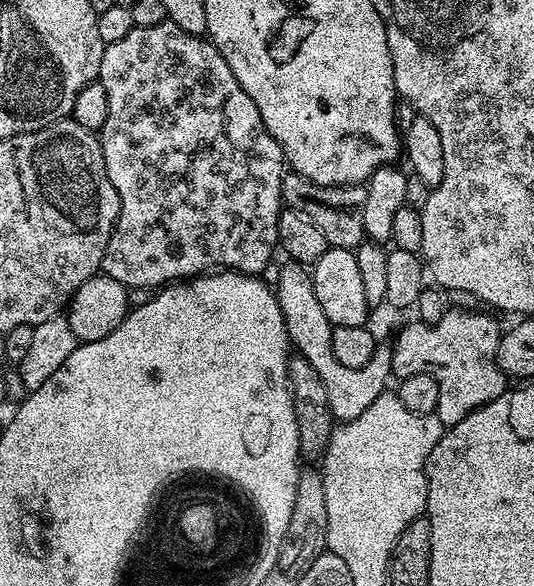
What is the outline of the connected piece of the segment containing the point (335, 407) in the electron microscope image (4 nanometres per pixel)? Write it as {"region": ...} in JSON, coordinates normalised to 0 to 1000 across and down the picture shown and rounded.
{"region":[[[552,449],[532,451],[539,452],[528,454],[517,466],[513,498],[521,510],[521,524],[532,539],[545,594],[560,608],[569,609],[573,619],[581,619],[581,626],[588,626],[588,633],[596,633],[597,643],[603,645],[603,654],[610,659],[610,674],[618,681],[618,701],[624,713],[637,722],[670,715],[670,708],[678,708],[678,701],[685,701],[685,695],[693,695],[693,688],[700,688],[700,681],[708,681],[708,674],[723,669],[725,657],[719,655],[725,654],[727,643],[730,645],[734,637],[734,614],[723,609],[715,623],[706,621],[667,630],[663,626],[646,626],[644,621],[633,619],[633,613],[625,613],[625,599],[618,592],[618,578],[622,577],[625,558],[614,549],[610,538],[603,538],[603,524],[596,517],[596,503],[588,503],[588,483],[584,481],[582,464],[567,452]]]}

